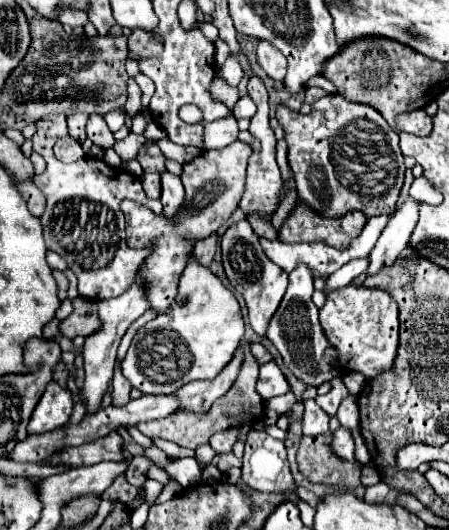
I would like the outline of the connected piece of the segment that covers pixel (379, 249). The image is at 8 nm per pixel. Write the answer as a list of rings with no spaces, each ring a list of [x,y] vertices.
[[[407,198],[403,206],[395,212],[395,216],[387,222],[385,230],[381,232],[375,248],[369,252],[369,266],[367,270],[351,280],[351,286],[361,286],[367,276],[379,274],[379,270],[393,266],[399,254],[405,250],[407,240],[415,228],[417,222],[417,202]]]

